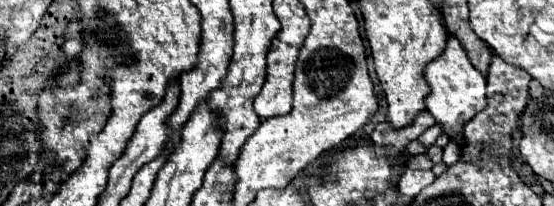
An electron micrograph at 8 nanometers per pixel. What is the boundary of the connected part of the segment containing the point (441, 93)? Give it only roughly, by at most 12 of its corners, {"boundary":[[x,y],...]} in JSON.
{"boundary":[[454,37],[426,67],[430,115],[452,141],[486,107],[486,77]]}

